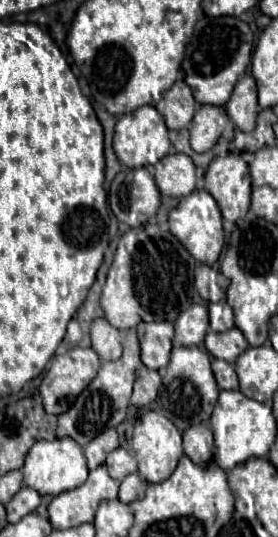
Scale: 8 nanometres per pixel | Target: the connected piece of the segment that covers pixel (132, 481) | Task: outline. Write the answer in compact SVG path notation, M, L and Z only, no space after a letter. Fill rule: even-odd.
M130 474L128 478L124 478L124 480L122 480L118 498L120 498L122 502L138 500L138 498L144 494L144 486L146 486L146 482L144 482L138 474Z

